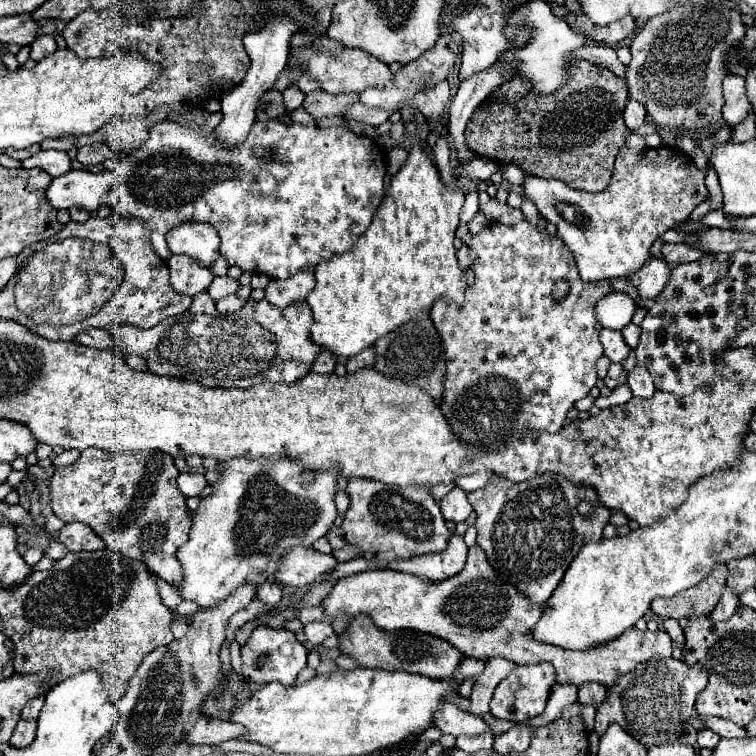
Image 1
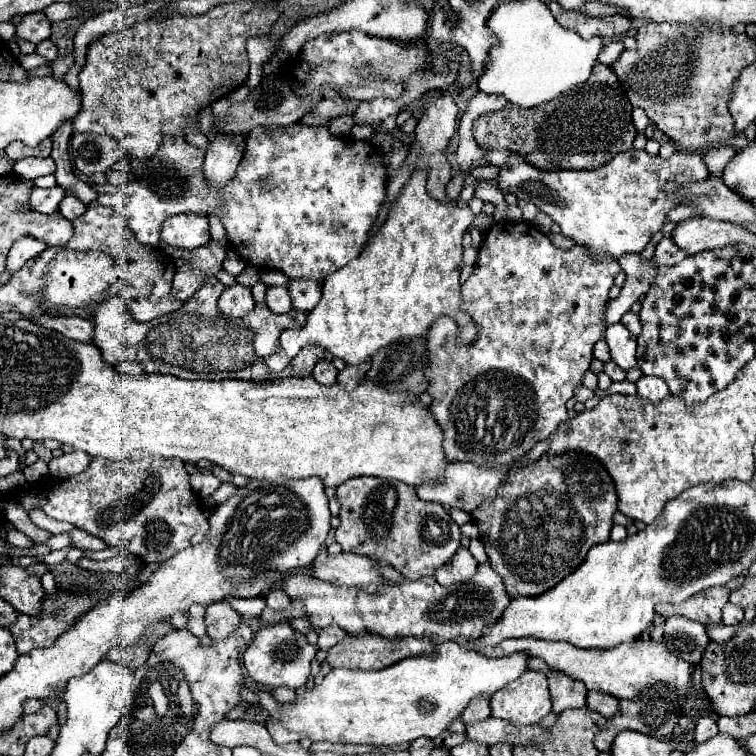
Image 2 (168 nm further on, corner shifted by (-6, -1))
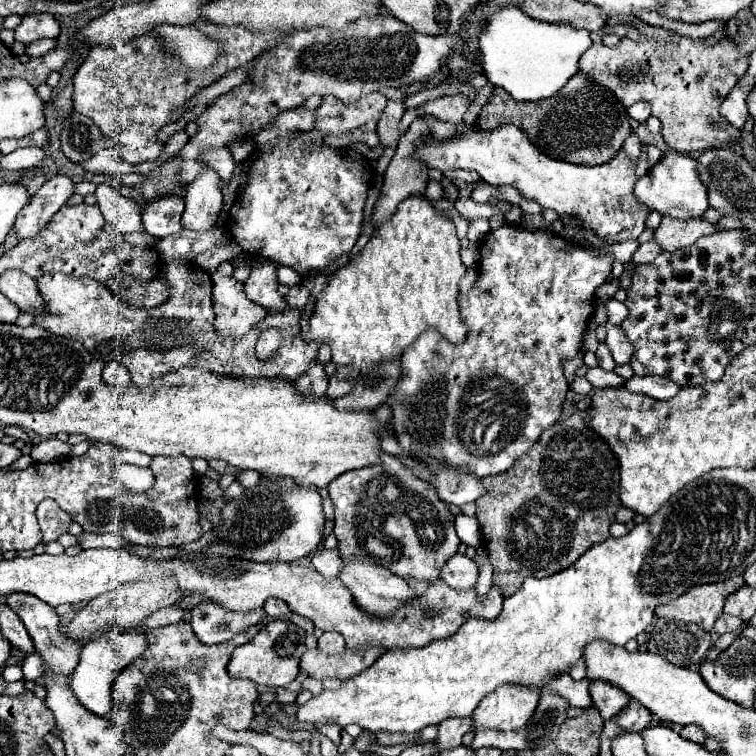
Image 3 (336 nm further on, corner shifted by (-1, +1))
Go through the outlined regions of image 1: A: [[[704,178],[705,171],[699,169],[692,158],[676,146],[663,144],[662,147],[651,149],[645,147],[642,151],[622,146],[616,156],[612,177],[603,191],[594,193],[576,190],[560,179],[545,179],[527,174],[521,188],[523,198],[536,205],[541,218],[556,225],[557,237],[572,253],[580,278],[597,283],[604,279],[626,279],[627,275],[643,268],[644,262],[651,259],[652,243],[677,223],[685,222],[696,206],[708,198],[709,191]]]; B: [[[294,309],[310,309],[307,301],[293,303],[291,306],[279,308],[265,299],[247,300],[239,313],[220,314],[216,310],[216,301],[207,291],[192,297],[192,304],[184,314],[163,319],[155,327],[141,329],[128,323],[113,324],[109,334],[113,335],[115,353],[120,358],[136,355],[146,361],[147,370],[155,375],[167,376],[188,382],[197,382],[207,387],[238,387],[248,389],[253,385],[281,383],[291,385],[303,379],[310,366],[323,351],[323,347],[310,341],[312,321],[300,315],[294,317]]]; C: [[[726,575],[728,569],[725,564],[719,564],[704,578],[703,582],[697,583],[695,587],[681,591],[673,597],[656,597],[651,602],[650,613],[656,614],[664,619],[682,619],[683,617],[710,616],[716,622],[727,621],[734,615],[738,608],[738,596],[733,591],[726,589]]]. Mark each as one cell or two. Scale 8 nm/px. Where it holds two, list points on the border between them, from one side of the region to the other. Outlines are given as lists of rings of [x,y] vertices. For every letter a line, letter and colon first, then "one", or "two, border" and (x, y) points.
A: one
B: one
C: two, border (725, 588), (717, 602), (709, 615)

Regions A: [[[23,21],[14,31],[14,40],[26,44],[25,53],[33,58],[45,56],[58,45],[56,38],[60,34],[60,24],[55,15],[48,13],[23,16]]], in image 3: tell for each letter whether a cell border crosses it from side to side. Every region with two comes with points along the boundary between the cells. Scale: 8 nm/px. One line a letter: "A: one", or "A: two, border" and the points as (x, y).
A: two, border (55, 39), (52, 37), (40, 37), (27, 45)

